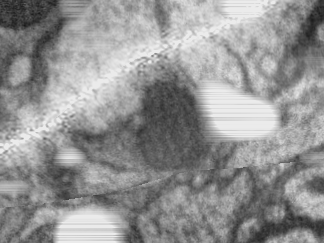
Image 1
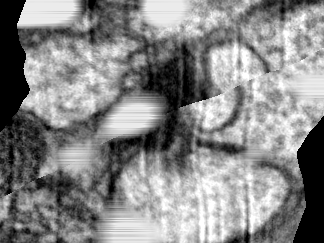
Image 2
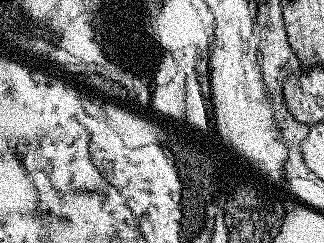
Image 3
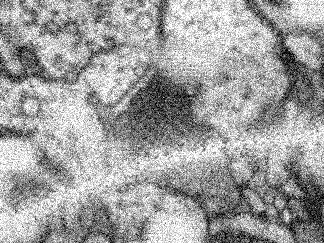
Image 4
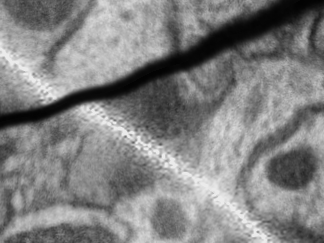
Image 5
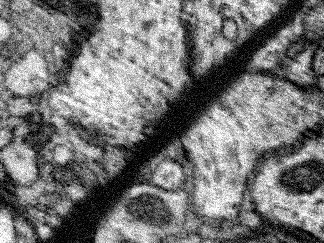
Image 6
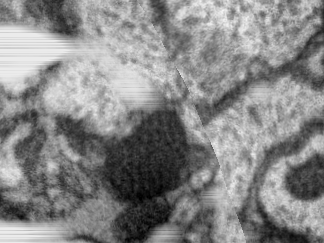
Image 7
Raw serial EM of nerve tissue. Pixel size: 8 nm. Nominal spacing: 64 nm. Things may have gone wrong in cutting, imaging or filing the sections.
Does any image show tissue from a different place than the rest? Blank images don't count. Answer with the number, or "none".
3

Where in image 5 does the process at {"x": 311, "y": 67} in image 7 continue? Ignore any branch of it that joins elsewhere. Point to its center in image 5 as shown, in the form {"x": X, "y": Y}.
{"x": 303, "y": 48}

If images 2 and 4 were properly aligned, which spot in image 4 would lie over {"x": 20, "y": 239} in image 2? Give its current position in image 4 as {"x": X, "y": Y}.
{"x": 297, "y": 206}

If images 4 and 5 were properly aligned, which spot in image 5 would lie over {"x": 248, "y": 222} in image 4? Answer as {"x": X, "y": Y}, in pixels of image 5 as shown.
{"x": 57, "y": 213}

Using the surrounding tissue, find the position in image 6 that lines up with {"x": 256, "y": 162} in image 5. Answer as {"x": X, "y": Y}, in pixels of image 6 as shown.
{"x": 262, "y": 169}

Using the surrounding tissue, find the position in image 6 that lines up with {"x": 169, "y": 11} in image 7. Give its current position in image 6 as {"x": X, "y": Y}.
{"x": 197, "y": 54}

